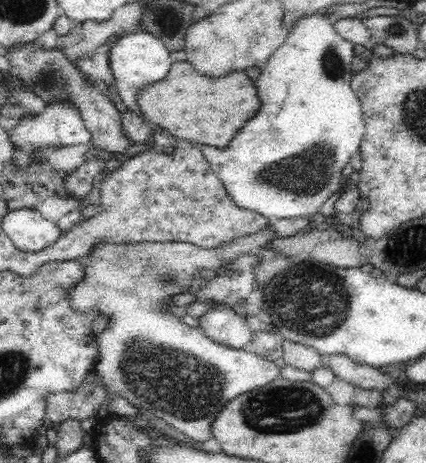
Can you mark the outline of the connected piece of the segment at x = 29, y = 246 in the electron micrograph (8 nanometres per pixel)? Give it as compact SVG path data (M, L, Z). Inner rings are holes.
M26 208L6 214L2 229L14 246L22 252L38 252L54 244L61 235L57 224Z

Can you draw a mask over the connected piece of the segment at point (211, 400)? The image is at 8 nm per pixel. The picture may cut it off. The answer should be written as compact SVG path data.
M263 229L256 234L250 236L243 236L237 238L236 240L221 244L219 247L211 249L203 249L195 244L182 243L176 241L164 241L164 242L148 242L148 243L98 243L91 248L91 251L88 252L88 255L82 259L84 266L84 278L80 280L80 283L74 286L74 290L71 291L70 303L74 305L76 309L79 309L80 312L90 312L92 309L95 309L96 312L99 312L100 315L104 316L107 319L106 331L106 356L98 356L98 362L94 369L98 372L98 377L102 378L104 382L103 386L107 389L107 392L118 392L122 394L130 404L134 404L136 407L146 408L162 418L166 424L180 430L182 434L186 434L188 438L196 440L196 442L206 442L209 438L212 438L211 433L211 424L220 412L221 408L232 400L236 396L243 395L246 392L250 392L255 388L263 387L264 384L271 383L272 380L276 379L280 375L280 368L274 364L273 361L263 360L256 353L250 351L247 348L244 349L234 349L230 347L225 347L224 345L218 344L213 340L210 340L204 332L199 328L190 327L188 324L184 323L182 319L172 315L169 311L170 306L174 306L172 297L177 294L184 294L189 291L189 288L193 286L196 282L199 282L202 279L200 271L202 269L206 270L216 270L220 268L220 265L223 265L225 262L232 260L235 256L240 256L241 254L258 254L260 246L266 244L270 240L274 239L274 235L269 232L269 230Z

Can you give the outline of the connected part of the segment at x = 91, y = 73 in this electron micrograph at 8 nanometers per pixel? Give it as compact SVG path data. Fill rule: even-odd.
M117 33L109 37L108 41L97 48L92 57L80 57L76 60L77 70L80 70L81 74L92 81L95 86L97 81L110 82L110 85L113 85L114 78L110 71L110 65L108 65L108 52L120 35L122 34Z

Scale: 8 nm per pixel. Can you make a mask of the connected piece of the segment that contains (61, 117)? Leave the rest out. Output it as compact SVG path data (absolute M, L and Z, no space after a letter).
M57 101L46 105L38 116L30 116L30 118L20 120L20 124L11 132L10 141L12 141L14 151L20 151L23 147L32 145L36 151L32 157L38 159L39 154L37 153L48 147L92 146L92 133L85 128L79 110L76 110L71 102Z

